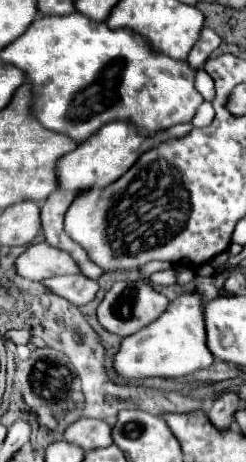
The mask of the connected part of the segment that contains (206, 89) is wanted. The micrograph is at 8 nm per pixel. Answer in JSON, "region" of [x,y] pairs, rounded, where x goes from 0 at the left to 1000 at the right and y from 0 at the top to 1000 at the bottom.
{"region":[[[805,154],[805,162],[797,162],[797,193],[821,201],[821,210],[837,214],[837,219],[870,219],[870,171],[837,158],[837,154]]]}

